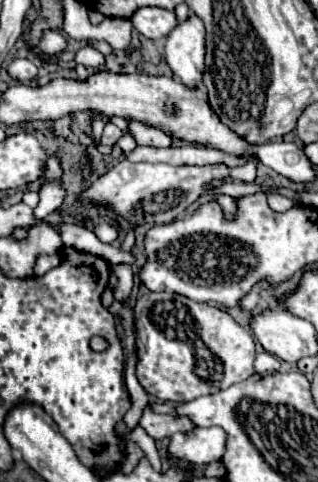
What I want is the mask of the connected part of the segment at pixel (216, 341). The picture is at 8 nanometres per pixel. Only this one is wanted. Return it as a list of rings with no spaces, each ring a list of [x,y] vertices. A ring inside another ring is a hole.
[[[147,293],[133,305],[135,319],[135,345],[137,345],[137,379],[143,389],[161,399],[173,403],[187,403],[201,395],[217,393],[233,383],[245,381],[255,373],[255,339],[245,331],[227,311],[217,309],[207,303],[191,301],[177,293]]]

